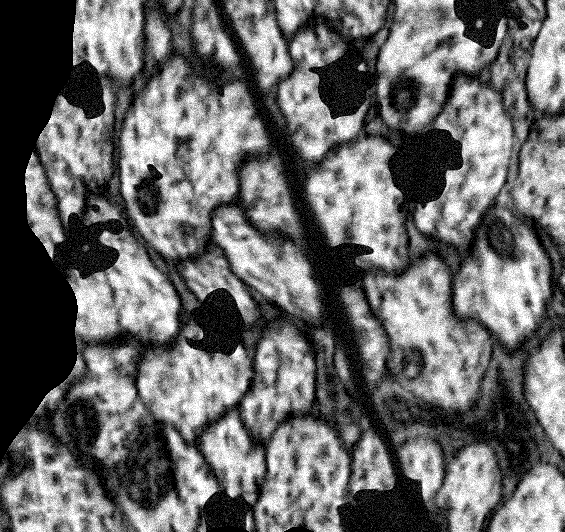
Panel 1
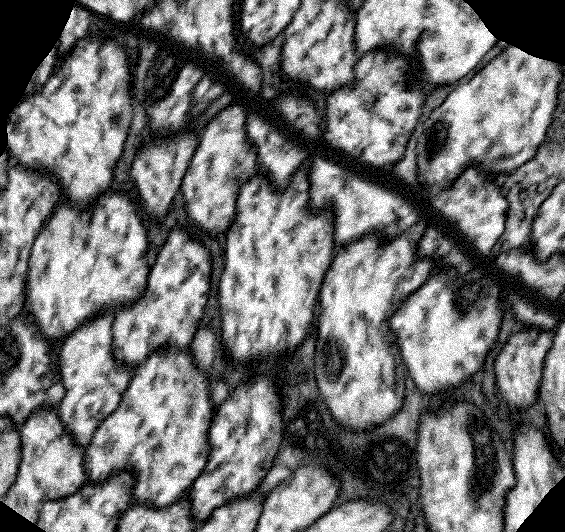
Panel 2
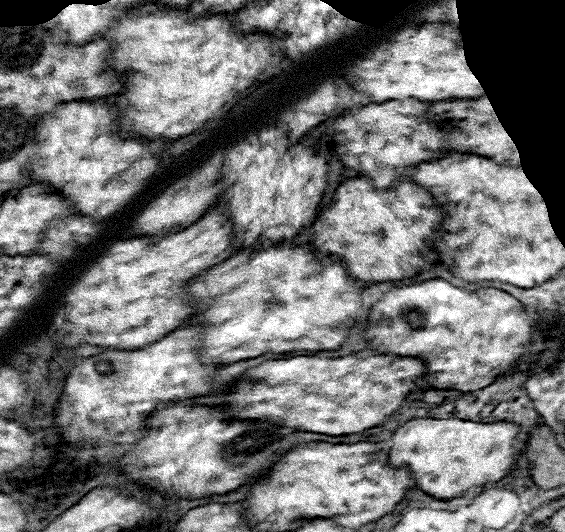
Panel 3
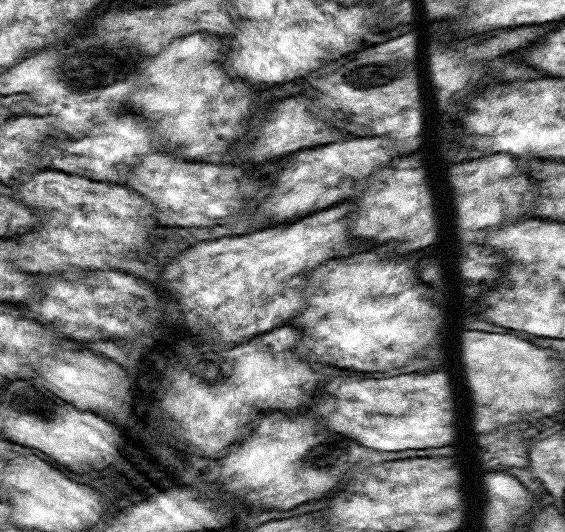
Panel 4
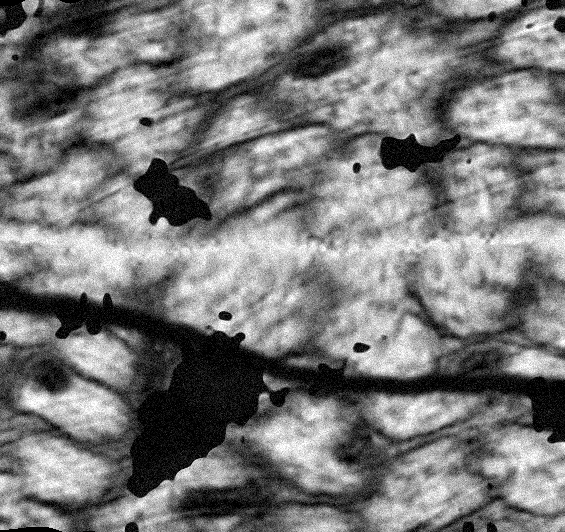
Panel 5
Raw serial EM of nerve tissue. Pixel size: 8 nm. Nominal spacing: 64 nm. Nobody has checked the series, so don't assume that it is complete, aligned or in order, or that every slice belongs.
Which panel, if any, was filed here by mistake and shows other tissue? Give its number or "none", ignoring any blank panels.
none

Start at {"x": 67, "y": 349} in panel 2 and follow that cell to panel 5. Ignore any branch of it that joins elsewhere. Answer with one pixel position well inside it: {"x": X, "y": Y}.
{"x": 66, "y": 195}

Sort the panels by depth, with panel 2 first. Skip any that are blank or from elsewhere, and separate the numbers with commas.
2, 5, 4, 1, 3

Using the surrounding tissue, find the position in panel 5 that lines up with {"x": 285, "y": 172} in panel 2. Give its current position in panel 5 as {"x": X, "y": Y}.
{"x": 332, "y": 222}

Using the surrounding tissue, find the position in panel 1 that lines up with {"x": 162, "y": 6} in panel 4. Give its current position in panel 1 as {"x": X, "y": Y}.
{"x": 101, "y": 397}

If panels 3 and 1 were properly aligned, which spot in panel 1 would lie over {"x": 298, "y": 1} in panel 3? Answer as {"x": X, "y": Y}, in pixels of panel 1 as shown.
{"x": 62, "y": 169}

